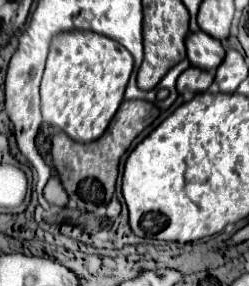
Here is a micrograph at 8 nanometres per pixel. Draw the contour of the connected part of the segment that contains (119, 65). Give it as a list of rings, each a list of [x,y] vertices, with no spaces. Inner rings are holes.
[[[81,30],[57,34],[51,42],[41,80],[43,122],[61,126],[61,130],[75,142],[93,142],[105,132],[123,102],[123,92],[131,70],[133,56],[129,50],[103,34]]]

